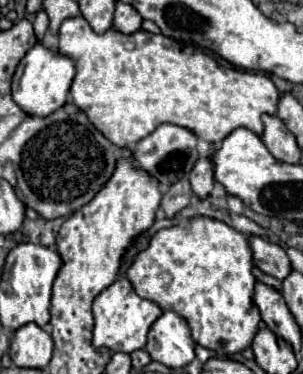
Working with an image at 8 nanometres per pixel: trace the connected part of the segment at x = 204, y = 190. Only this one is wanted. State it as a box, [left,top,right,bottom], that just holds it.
[190,157,214,199]

